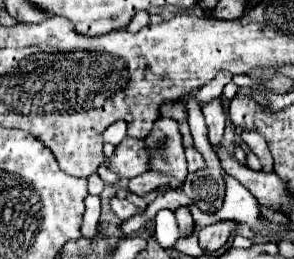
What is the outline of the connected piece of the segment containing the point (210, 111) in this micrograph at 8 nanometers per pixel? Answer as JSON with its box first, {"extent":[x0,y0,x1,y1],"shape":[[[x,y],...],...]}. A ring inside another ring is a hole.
{"extent":[202,99,224,147],"shape":[[[214,99],[212,103],[202,107],[202,113],[206,117],[206,125],[208,125],[208,139],[214,147],[218,147],[222,143],[222,133],[224,133],[224,111],[222,111],[222,103],[220,99]]]}

